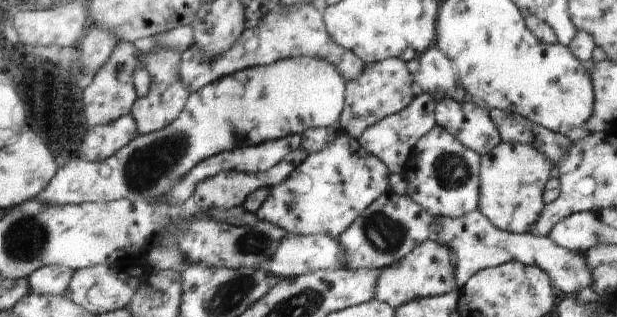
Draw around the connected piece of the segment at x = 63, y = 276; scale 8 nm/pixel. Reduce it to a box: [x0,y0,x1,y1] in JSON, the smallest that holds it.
[29,264,77,296]

